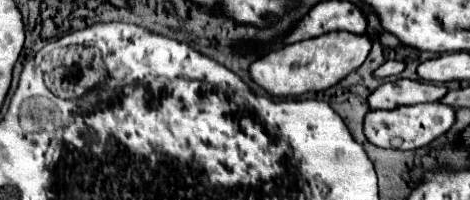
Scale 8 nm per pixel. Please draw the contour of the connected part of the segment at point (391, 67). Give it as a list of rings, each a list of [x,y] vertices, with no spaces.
[[[387,61],[387,63],[383,63],[379,69],[373,71],[373,77],[375,77],[375,79],[393,77],[393,75],[399,75],[403,69],[405,69],[405,63],[403,63],[403,61]]]

